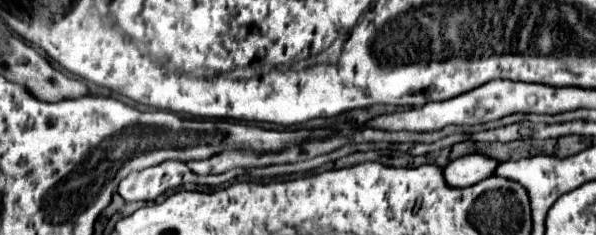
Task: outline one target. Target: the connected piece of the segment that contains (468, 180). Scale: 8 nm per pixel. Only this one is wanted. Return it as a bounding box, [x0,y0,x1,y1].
[443,153,497,187]

